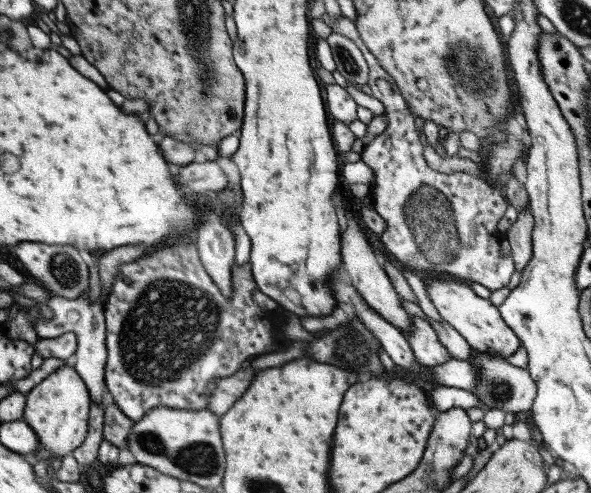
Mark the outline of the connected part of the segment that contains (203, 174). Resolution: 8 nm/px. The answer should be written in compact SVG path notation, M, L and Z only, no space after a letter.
M207 160L207 162L191 162L185 168L181 168L177 172L177 182L181 186L187 188L189 194L203 194L205 190L213 190L213 192L221 192L227 188L227 180L225 174L221 172L221 168L215 164L215 160Z

